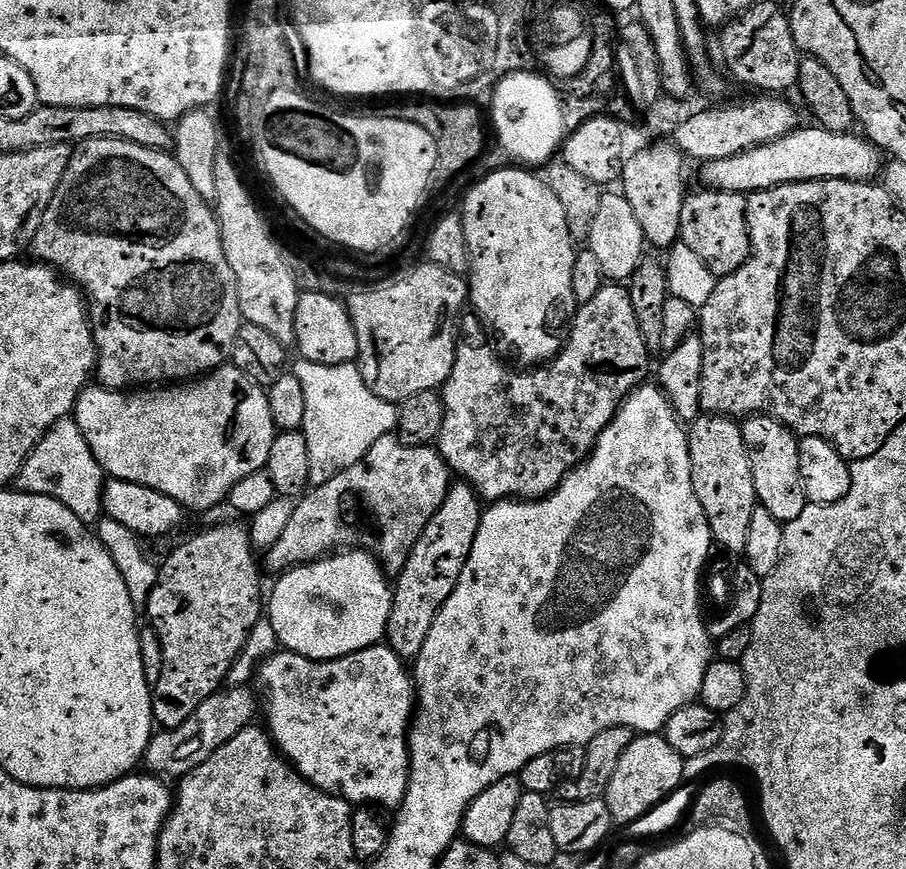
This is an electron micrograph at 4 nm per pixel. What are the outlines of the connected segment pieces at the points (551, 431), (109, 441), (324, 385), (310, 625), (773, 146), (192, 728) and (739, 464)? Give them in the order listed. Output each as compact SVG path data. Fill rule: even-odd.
M620 282L605 283L604 288L598 290L598 294L594 294L594 298L590 298L590 302L579 305L576 309L576 317L572 319L572 331L568 334L568 341L565 342L564 349L547 366L537 366L531 370L517 370L505 363L498 355L497 349L490 343L489 333L486 331L480 317L476 315L475 311L465 311L461 315L458 325L454 370L450 370L450 378L444 383L442 389L444 421L442 422L442 430L438 441L440 457L444 459L449 469L463 483L469 484L480 495L481 501L535 502L543 496L549 496L579 464L583 464L588 459L588 455L590 455L596 444L596 439L600 437L602 430L606 430L606 426L610 426L610 422L616 417L620 405L628 399L634 389L640 387L649 379L648 359L650 359L648 347L642 338L642 330L638 330L638 318L634 318L634 302L630 302L627 287Z
M235 366L216 368L191 382L156 386L151 390L113 390L89 386L78 398L74 419L94 458L111 479L150 486L150 490L158 490L174 498L174 502L181 504L189 513L208 512L219 504L223 505L230 490L234 490L242 478L265 471L270 446L274 446L278 431L274 418L270 418L267 391Z
M297 359L294 374L298 382L302 382L302 390L306 393L306 418L302 429L306 438L306 446L310 446L310 485L330 482L334 474L354 466L378 442L378 438L393 435L398 422L397 405L386 402L362 382L362 374L355 363L342 366L318 366L318 362Z
M344 550L339 554L329 554L322 560L316 560L312 564L303 564L300 568L291 568L289 572L283 573L280 580L272 588L272 597L266 600L266 618L270 626L274 626L277 645L281 649L289 652L297 652L311 660L337 660L343 656L354 654L358 650L366 650L370 646L381 643L387 637L388 623L390 622L390 610L392 609L393 585L389 577L384 575L384 570L380 566L379 560L367 550Z
M801 126L786 138L734 154L734 158L709 160L703 165L705 189L751 194L811 180L872 182L880 172L882 153L871 140L852 132L831 132L819 126Z
M251 687L215 692L206 698L206 702L202 702L202 706L198 706L198 710L194 710L194 714L190 714L190 718L186 718L186 722L182 722L182 726L166 728L153 735L142 761L143 767L161 778L183 778L190 775L194 769L202 766L202 762L206 762L206 758L210 758L210 754L214 754L214 750L226 746L234 734L255 721L252 719L256 716L256 708L258 712L258 696Z
M702 414L697 420L691 421L687 434L694 494L698 494L698 502L702 502L702 510L712 531L712 539L719 547L721 544L726 551L742 554L746 550L750 518L754 518L754 510L758 505L754 490L754 474L750 471L750 458L746 450L746 442L742 438L740 424L726 416Z

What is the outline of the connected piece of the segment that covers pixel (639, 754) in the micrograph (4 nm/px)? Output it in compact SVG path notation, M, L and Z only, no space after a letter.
M640 734L633 738L630 746L626 746L626 754L622 754L614 770L614 778L610 778L610 786L602 797L612 815L613 825L632 825L668 800L685 783L684 761L684 757L664 740L663 735Z

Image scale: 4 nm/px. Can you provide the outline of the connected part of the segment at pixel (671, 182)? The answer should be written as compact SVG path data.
M655 142L644 148L640 154L634 158L624 161L624 169L620 171L619 183L624 184L622 187L622 195L626 198L626 202L630 202L630 206L634 210L634 214L638 217L638 223L642 225L642 234L645 241L649 245L652 244L661 250L667 250L677 243L680 239L680 223L682 222L682 206L686 189L684 189L684 164L686 165L686 157L675 143Z

